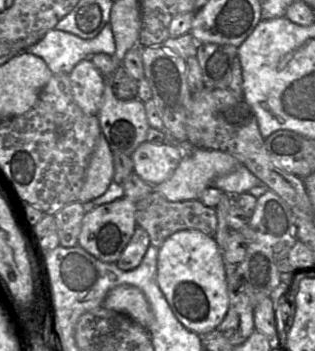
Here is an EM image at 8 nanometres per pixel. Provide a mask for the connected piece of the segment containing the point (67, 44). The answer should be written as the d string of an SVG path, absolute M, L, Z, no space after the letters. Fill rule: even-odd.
M110 22L93 39L83 39L66 31L51 29L26 52L41 57L53 74L70 74L84 59L97 53L113 56L115 39Z

